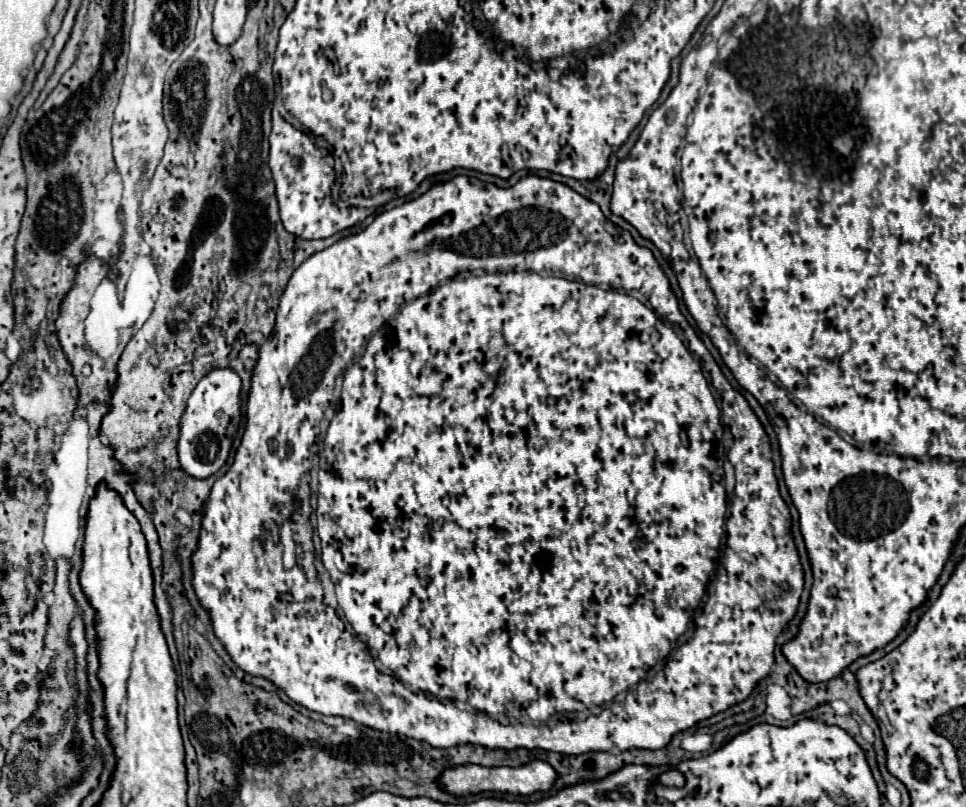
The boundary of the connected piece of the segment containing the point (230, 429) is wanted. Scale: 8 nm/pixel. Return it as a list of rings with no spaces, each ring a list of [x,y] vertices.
[[[215,369],[197,383],[195,391],[187,399],[177,441],[179,463],[187,475],[205,479],[217,473],[219,467],[225,463],[241,421],[239,393],[241,393],[241,379],[231,369]]]

